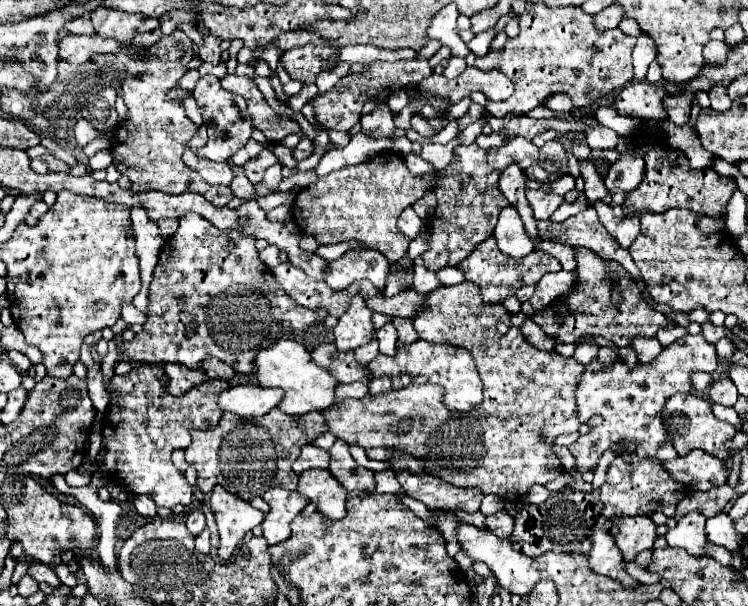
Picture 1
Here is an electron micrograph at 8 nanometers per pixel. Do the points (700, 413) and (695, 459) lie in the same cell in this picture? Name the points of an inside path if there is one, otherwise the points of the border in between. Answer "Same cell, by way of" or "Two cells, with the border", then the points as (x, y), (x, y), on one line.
Two cells, with the border (679, 455), (683, 456), (685, 455), (685, 453), (690, 452), (690, 450), (700, 449), (724, 461)

